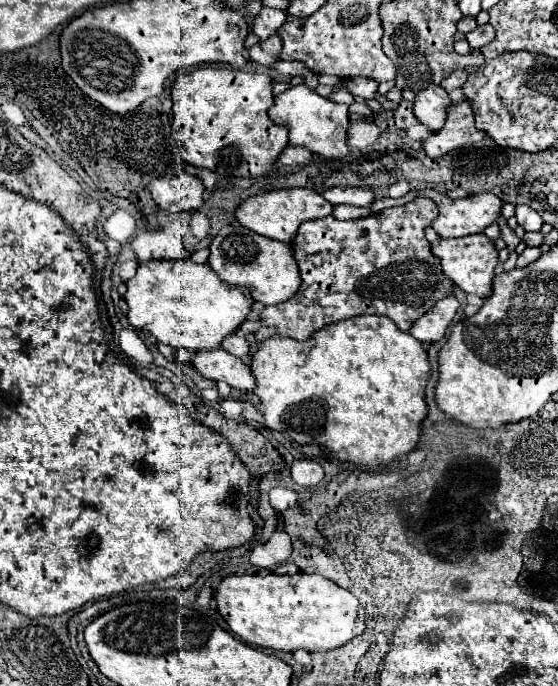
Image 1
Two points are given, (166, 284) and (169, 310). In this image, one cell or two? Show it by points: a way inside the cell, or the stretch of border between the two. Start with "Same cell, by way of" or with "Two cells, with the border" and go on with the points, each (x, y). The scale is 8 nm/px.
Same cell, by way of (165, 308)

